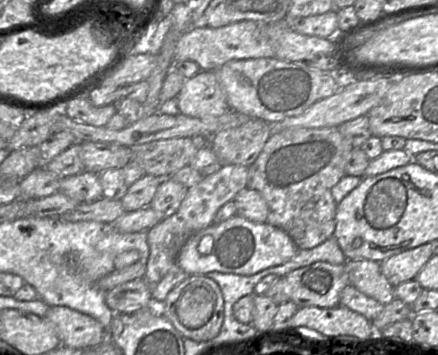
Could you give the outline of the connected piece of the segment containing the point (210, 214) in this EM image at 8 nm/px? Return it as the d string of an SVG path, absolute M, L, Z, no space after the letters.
M242 165L222 166L216 173L204 177L200 183L188 188L178 210L147 231L149 258L144 279L152 303L164 302L169 292L188 277L178 265L181 248L194 234L211 226L217 211L227 202L234 200L236 195L247 187L248 170L249 167Z

